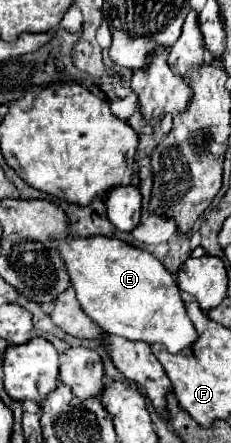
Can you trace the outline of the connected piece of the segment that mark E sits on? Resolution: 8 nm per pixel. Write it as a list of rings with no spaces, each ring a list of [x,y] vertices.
[[[108,236],[66,238],[54,246],[76,290],[76,300],[104,332],[148,344],[158,342],[172,354],[196,340],[174,276],[150,252]]]

